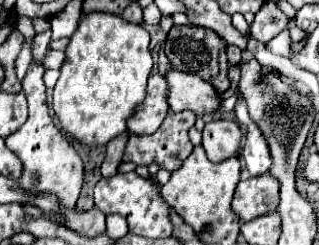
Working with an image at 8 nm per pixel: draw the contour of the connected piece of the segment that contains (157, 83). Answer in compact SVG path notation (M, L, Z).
M155 74L149 78L147 86L147 98L143 106L135 112L133 118L127 120L127 128L131 134L151 134L157 132L161 122L165 120L169 112L167 104L167 80L161 74Z

